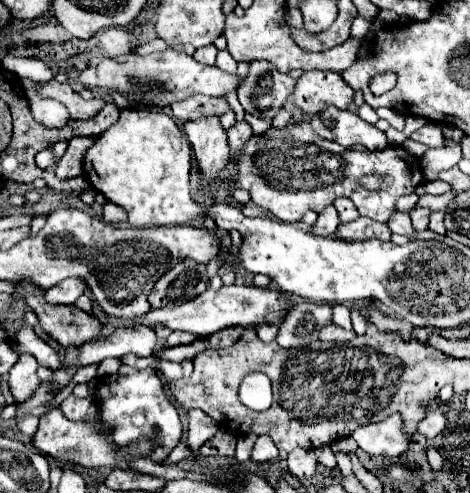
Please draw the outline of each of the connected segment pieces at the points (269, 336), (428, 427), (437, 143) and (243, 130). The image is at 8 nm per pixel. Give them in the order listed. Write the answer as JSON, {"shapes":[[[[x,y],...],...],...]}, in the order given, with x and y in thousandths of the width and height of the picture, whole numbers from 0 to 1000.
{"shapes":[[[[557,657],[557,661],[545,665],[545,677],[549,677],[553,690],[579,694],[587,686],[587,677],[591,677],[591,661],[583,661],[583,657]]],[[[915,811],[911,819],[902,819],[906,828],[906,844],[898,848],[898,856],[889,860],[889,876],[902,880],[906,888],[923,888],[945,872],[949,848],[945,836],[936,836],[936,811]]],[[[915,247],[911,256],[877,268],[872,280],[877,280],[881,288],[898,288],[898,292],[906,292],[906,296],[915,296],[915,300],[936,300],[936,296],[945,292],[940,256],[928,252],[928,247]]],[[[506,247],[498,260],[485,264],[485,296],[494,308],[511,308],[511,300],[528,288],[528,280],[536,276],[536,264],[523,247]]]]}

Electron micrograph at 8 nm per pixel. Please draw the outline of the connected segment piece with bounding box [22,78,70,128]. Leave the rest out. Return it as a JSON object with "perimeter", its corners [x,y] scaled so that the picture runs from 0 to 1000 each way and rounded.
{"perimeter":[[[47,158],[47,174],[51,174],[55,195],[60,195],[60,207],[64,207],[68,239],[72,239],[81,252],[94,252],[98,260],[136,260],[136,256],[145,252],[145,243],[149,243],[145,223],[140,223],[136,211],[128,211],[123,203],[94,199],[94,195],[81,187],[85,166]]]}

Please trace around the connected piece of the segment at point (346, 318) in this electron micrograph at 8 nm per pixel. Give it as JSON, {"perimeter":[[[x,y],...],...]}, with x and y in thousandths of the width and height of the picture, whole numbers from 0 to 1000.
{"perimeter":[[[719,617],[719,621],[711,621],[711,645],[706,645],[706,657],[715,657],[715,661],[728,661],[728,665],[745,669],[745,629],[723,625],[723,617]]]}

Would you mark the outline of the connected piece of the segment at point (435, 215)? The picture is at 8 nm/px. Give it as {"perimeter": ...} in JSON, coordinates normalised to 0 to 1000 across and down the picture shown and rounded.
{"perimeter":[[[919,430],[915,436],[915,467],[930,475],[949,475],[945,442],[947,442],[945,432]]]}

